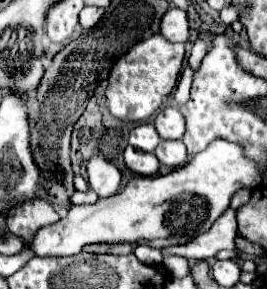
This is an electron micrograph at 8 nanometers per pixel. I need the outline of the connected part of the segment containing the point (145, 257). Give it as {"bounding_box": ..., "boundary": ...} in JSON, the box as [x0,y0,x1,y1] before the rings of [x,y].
{"bounding_box":[133,245,163,267],"boundary":[[[139,245],[139,247],[135,247],[133,253],[135,253],[135,257],[137,257],[141,263],[151,265],[151,267],[157,267],[157,265],[163,263],[161,251],[159,251],[159,249],[153,249],[153,247],[149,247],[149,245]]]}

